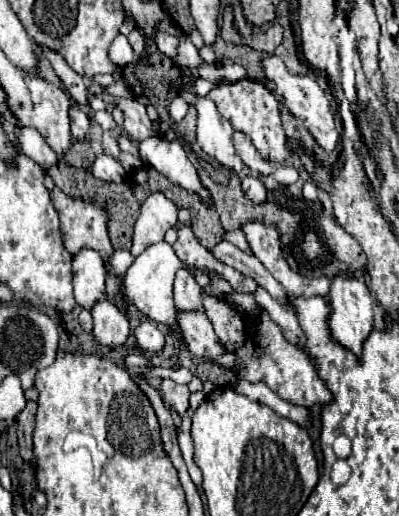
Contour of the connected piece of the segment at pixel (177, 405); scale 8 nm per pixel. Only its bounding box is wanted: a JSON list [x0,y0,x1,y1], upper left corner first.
[161,380,189,416]

